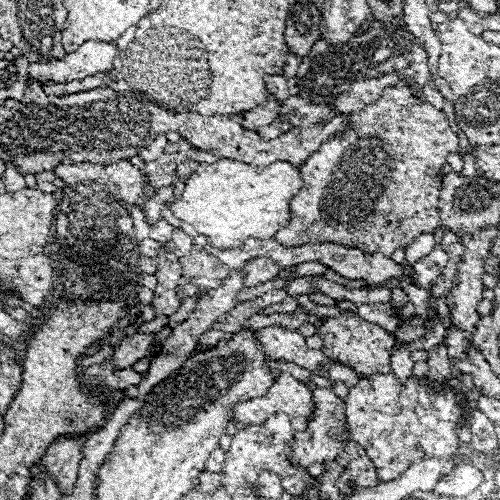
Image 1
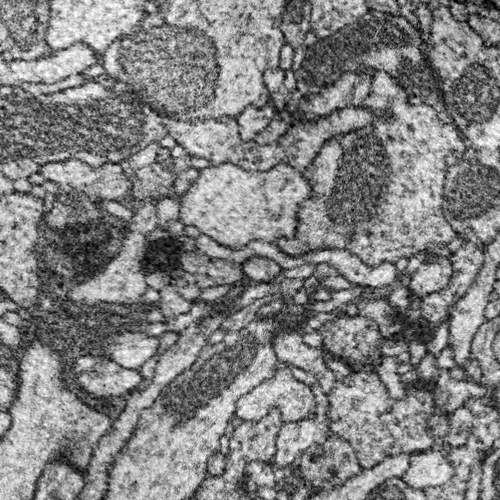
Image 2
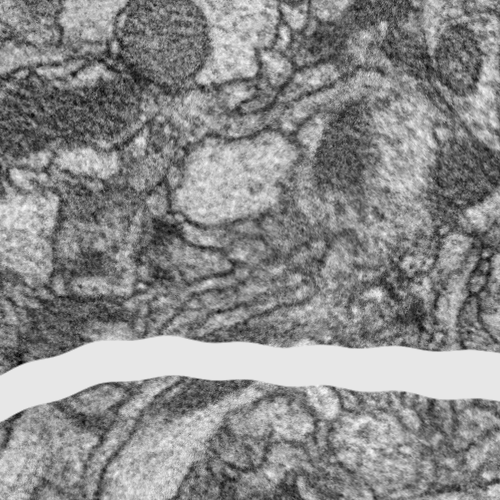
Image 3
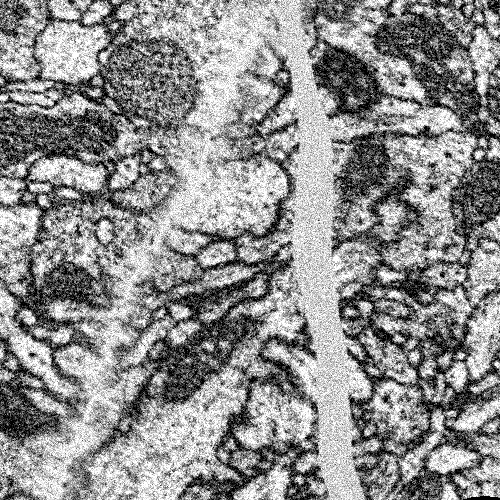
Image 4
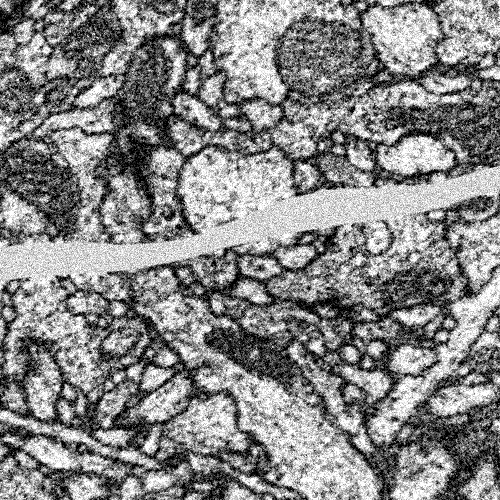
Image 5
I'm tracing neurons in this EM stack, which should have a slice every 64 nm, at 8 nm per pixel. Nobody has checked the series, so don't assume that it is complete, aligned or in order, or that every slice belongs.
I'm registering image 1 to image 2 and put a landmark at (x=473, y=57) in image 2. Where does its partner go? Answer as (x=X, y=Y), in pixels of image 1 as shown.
(x=485, y=68)

